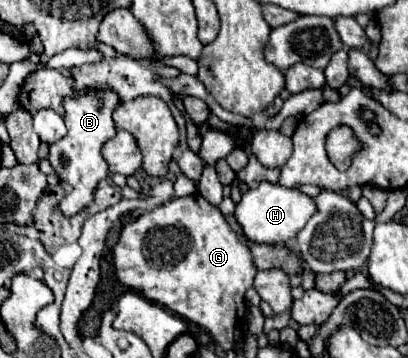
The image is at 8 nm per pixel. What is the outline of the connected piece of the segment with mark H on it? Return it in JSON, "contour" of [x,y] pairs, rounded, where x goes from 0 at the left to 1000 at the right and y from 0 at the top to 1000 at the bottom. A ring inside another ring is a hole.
{"contour":[[[642,508],[632,525],[608,531],[593,547],[593,564],[578,575],[574,603],[583,609],[588,631],[598,637],[598,654],[618,676],[632,676],[632,682],[642,682],[642,676],[652,676],[652,682],[701,682],[706,670],[716,670],[745,637],[745,626],[760,615],[760,603],[770,592],[775,592],[775,570],[745,536],[696,525],[686,514]]]}

